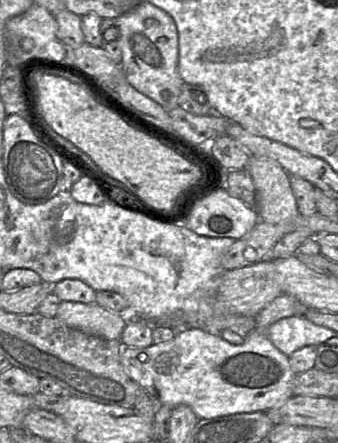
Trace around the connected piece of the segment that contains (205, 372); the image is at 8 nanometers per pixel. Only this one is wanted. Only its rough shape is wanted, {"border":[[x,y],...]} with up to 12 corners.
{"border":[[281,294],[241,345],[201,329],[123,347],[158,405],[199,419],[268,411],[296,374],[266,330],[302,314]]}

